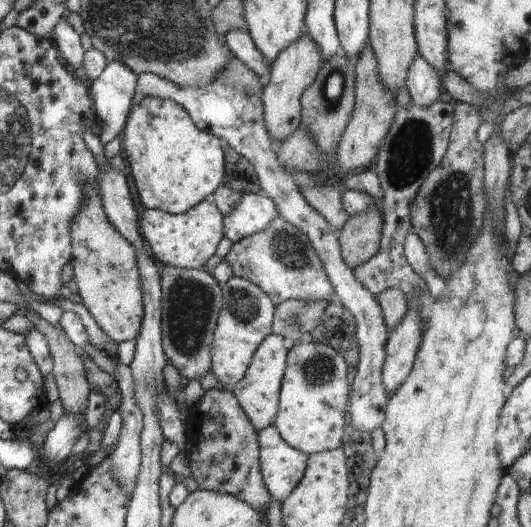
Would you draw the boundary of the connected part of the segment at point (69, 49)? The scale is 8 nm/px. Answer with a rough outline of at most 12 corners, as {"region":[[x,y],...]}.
{"region":[[65,16],[53,30],[61,61],[80,73],[85,52]]}

